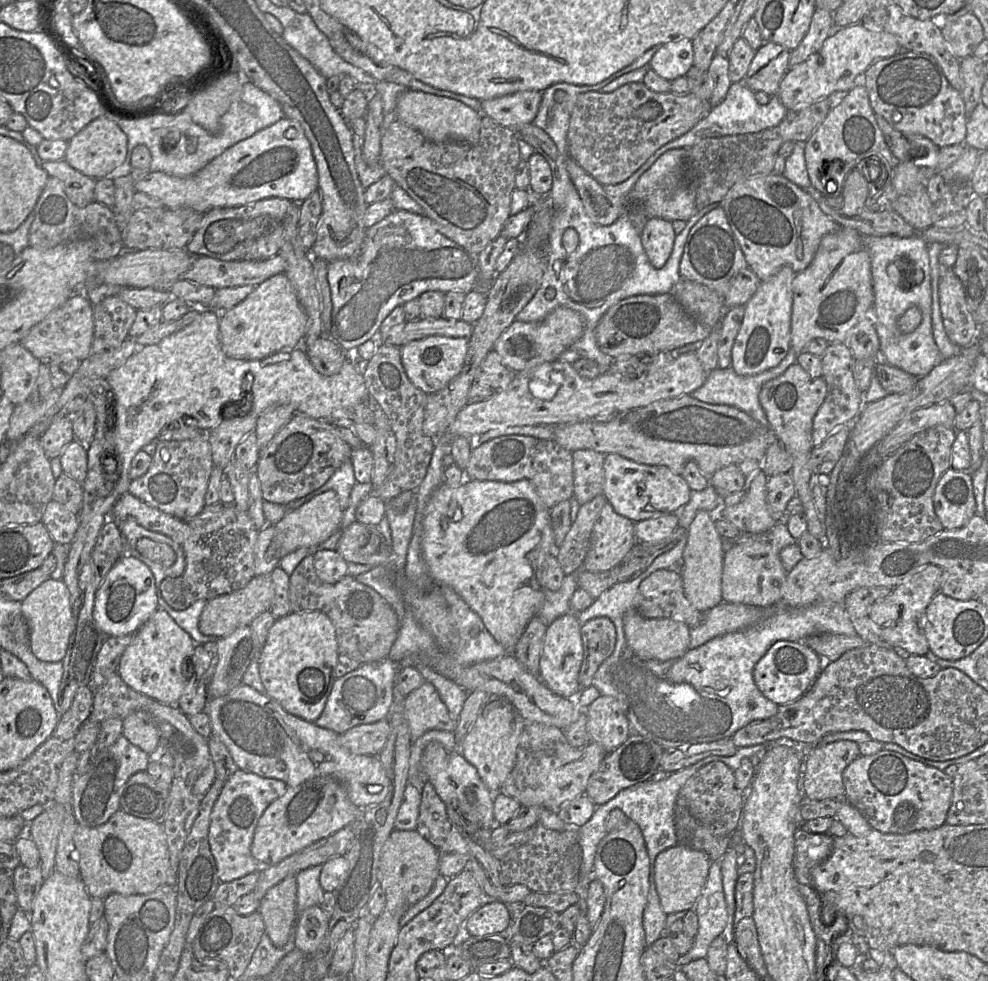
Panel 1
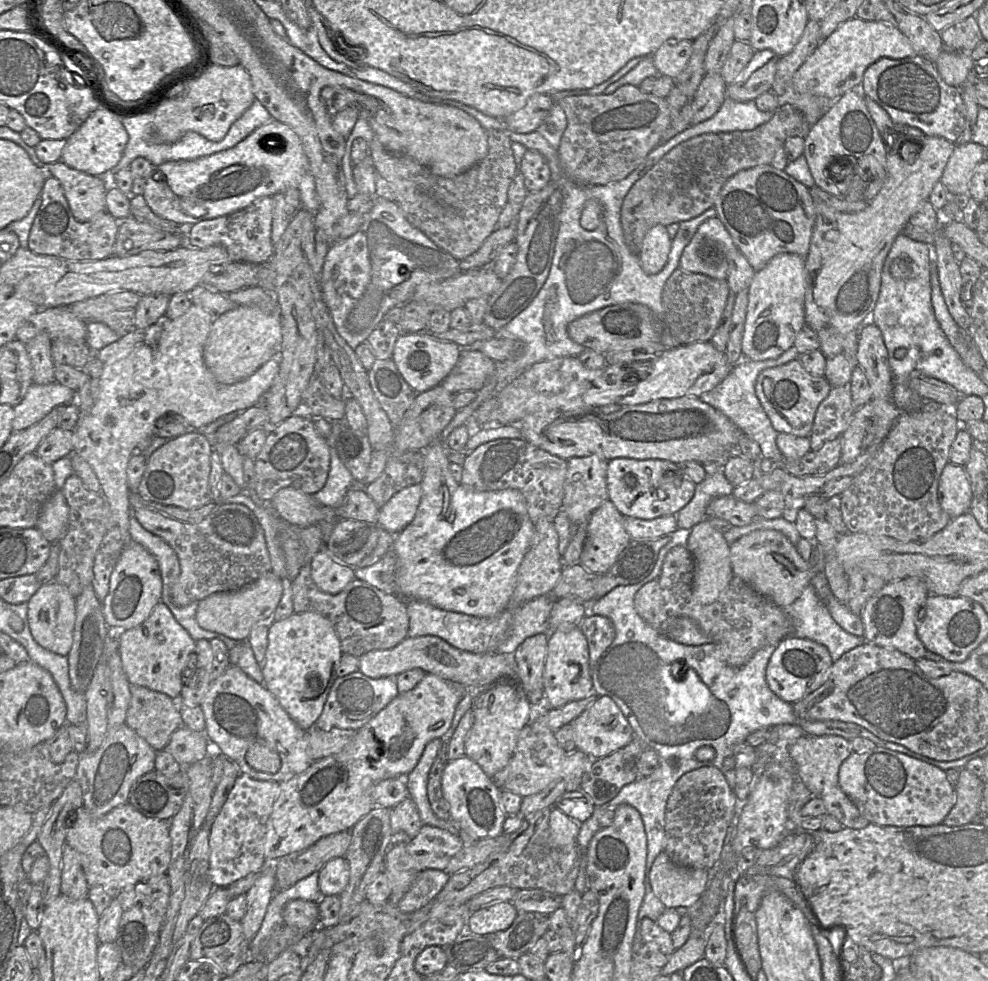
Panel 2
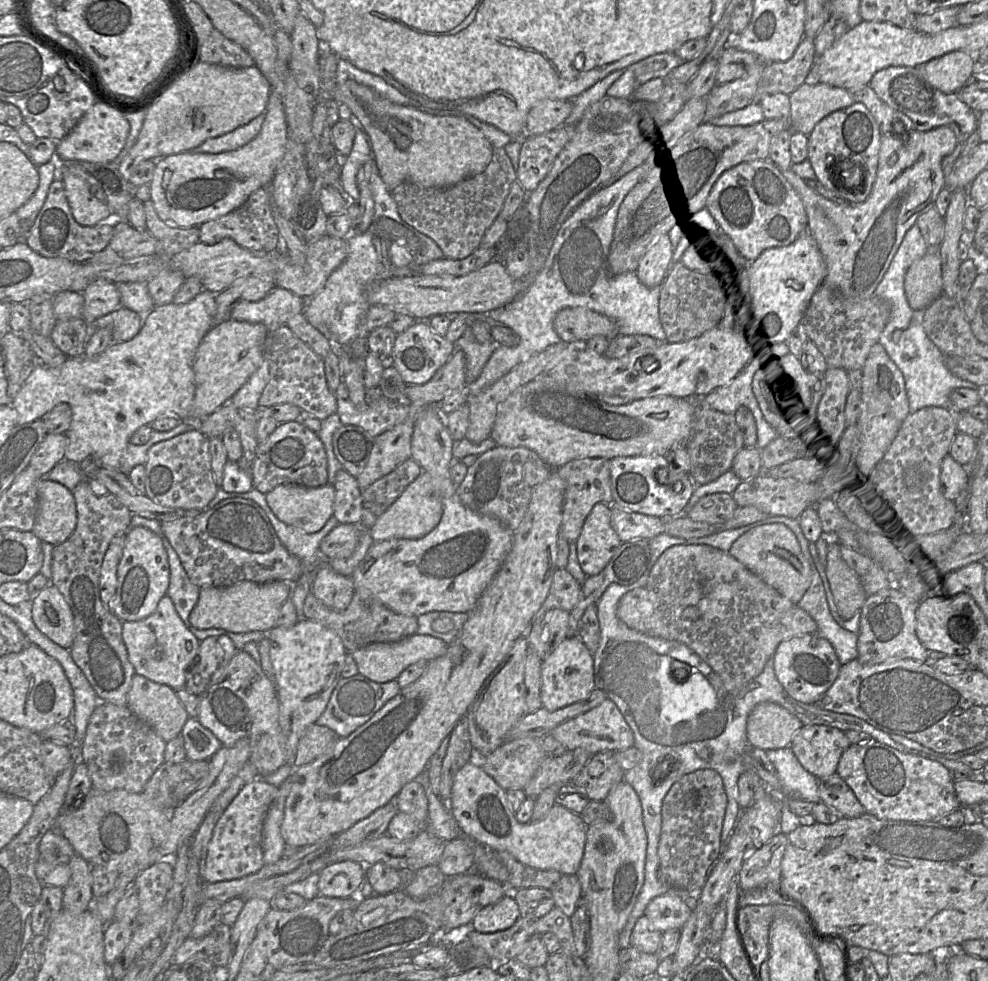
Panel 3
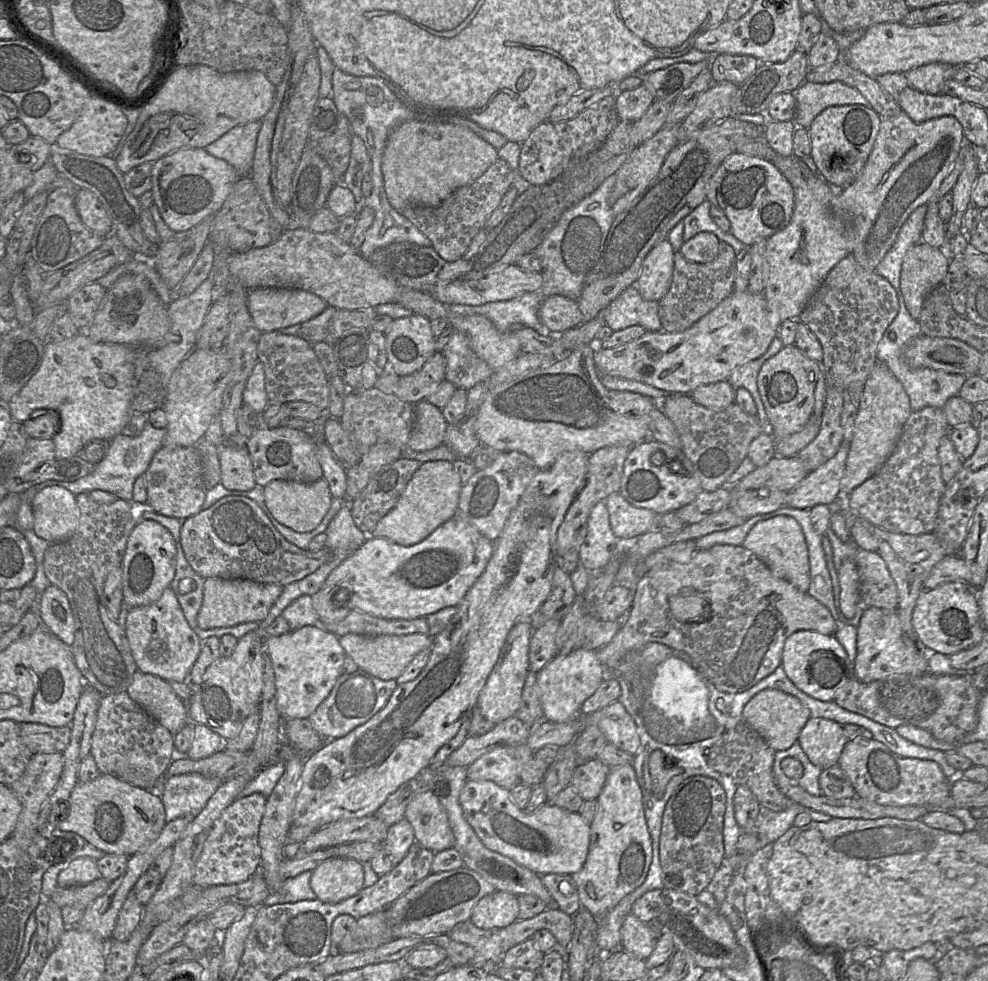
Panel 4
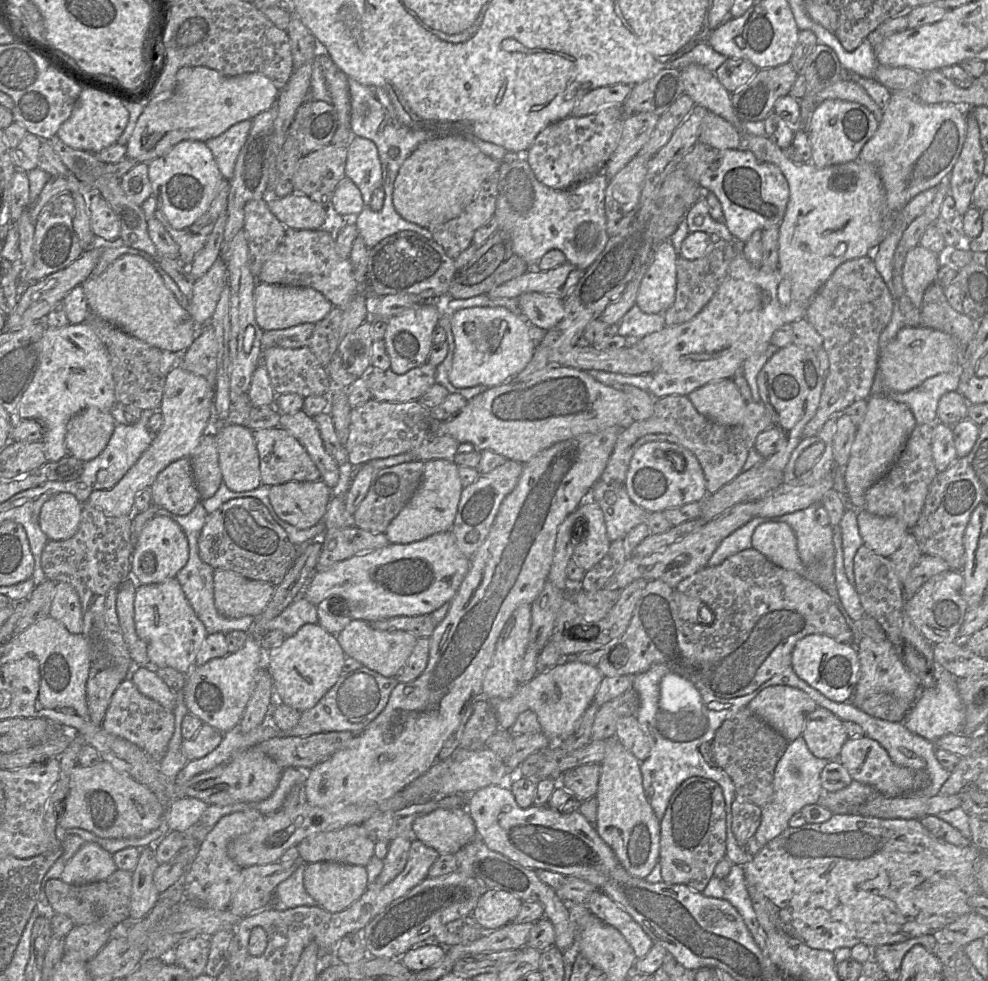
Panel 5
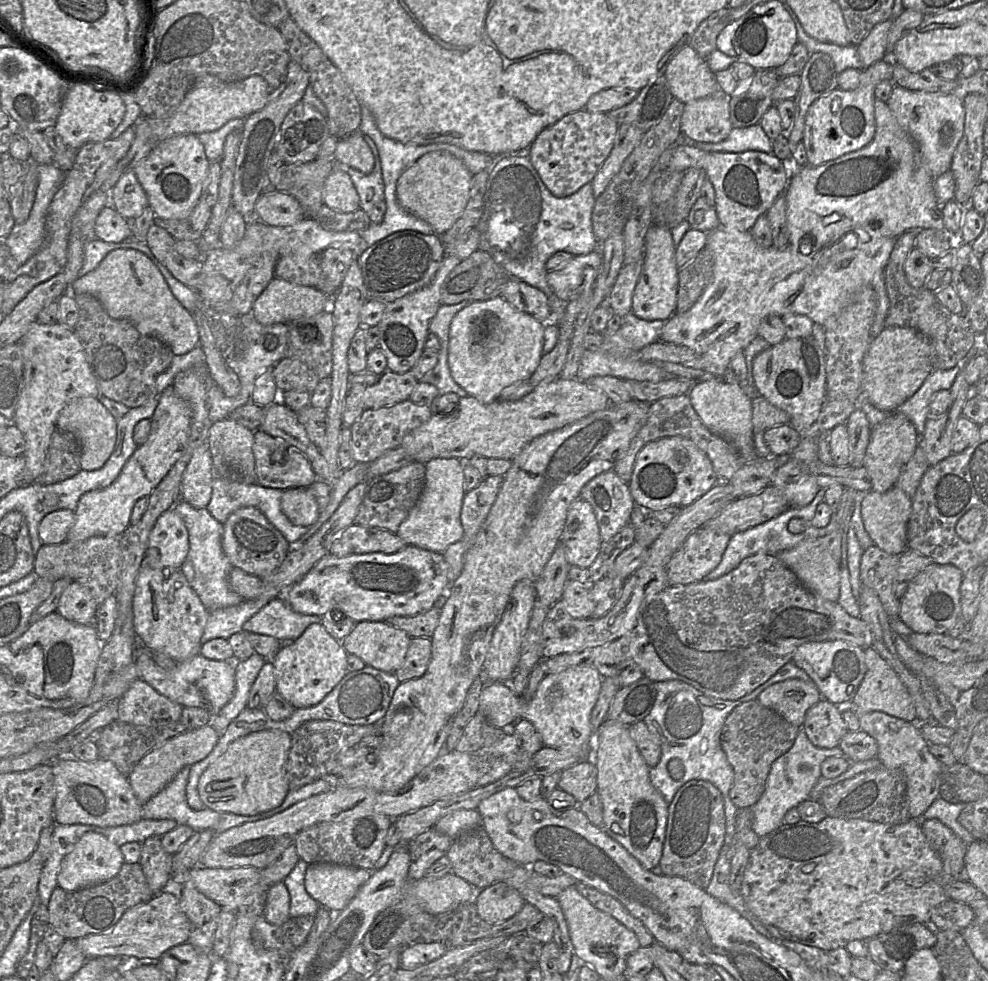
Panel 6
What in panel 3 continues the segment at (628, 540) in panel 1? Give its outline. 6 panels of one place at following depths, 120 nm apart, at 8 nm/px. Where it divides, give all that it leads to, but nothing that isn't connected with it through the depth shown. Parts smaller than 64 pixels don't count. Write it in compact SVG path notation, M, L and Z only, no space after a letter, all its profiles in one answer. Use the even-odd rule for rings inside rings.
M595 504L576 541L578 561L587 576L599 574L622 544L611 523L611 507Z

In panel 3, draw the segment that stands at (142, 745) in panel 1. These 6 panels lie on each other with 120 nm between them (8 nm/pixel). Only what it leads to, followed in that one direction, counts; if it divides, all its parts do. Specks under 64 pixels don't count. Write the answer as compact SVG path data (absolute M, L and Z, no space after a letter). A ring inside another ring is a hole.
M134 675L127 706L166 742L177 738L189 719L177 693L141 675Z

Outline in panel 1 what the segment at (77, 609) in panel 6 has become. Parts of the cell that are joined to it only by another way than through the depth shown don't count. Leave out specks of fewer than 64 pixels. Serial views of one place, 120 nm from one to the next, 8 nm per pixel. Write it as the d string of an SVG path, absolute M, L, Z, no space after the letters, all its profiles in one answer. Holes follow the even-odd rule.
M49 577L21 602L21 606L22 615L29 627L29 646L35 657L46 662L62 661L74 631L70 594L65 583L62 579Z

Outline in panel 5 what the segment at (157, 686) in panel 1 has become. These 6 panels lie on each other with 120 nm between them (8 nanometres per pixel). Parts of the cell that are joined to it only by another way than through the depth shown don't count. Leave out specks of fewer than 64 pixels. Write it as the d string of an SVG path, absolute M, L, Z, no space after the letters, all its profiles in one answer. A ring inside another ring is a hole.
M176 577L156 584L138 584L134 600L134 622L137 635L146 644L151 667L171 667L184 675L190 673L208 632Z

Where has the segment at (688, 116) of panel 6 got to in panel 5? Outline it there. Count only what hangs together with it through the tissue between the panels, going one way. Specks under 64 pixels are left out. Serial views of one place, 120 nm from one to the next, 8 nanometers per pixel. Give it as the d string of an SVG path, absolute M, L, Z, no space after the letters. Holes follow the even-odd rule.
M711 111L702 119L699 141L719 150L742 148L742 136L737 129Z

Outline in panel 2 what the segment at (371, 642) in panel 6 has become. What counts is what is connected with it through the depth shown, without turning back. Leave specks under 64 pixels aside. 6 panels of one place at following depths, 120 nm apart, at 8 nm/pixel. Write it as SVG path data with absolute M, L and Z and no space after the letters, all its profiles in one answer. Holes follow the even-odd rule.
M431 635L406 637L391 649L372 650L359 657L358 671L372 679L398 676L414 668L420 668L426 674L434 674L444 680L461 684L470 691L480 691L496 678L511 681L517 679L517 666L513 654L467 652Z

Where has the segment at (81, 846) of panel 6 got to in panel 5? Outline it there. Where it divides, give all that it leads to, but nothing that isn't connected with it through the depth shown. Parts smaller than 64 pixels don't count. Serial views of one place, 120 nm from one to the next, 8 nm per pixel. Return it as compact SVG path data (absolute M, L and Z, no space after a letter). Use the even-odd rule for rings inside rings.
M87 843L68 861L60 879L70 885L85 885L103 881L116 870L113 854L96 843Z

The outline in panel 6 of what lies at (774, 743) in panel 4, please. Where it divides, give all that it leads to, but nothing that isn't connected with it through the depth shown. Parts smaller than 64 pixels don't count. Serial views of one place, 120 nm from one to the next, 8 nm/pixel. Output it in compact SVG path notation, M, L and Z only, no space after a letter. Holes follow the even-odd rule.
M787 679L763 690L757 700L798 728L804 723L807 710L822 699L813 681Z

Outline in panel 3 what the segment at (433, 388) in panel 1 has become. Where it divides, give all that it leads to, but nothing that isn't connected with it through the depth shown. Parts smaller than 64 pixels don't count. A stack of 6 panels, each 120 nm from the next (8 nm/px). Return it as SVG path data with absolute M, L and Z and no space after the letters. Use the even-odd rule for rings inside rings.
M417 320L407 330L397 334L393 346L393 366L407 385L425 384L449 360L456 349L456 344L435 333L427 321Z

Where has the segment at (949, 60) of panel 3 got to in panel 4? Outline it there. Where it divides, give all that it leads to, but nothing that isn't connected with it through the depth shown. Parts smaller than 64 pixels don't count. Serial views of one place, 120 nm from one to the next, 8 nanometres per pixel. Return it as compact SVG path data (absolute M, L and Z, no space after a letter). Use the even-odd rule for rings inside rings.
M945 63L926 64L905 73L908 84L922 92L931 95L939 95L943 84L953 79L957 68L964 66L953 66Z

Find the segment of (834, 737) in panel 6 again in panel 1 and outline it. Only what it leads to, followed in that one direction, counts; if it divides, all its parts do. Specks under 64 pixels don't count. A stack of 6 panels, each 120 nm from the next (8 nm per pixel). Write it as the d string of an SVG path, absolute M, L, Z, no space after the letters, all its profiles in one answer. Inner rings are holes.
M840 740L815 745L804 754L804 800L844 799L842 773L860 755L858 744Z

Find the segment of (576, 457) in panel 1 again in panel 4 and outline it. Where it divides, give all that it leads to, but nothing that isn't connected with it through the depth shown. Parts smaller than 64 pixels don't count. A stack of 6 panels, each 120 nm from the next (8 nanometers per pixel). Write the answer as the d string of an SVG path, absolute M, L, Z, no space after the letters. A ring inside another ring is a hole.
M626 445L608 446L589 455L585 485L568 508L558 528L557 553L559 557L571 549L577 549L583 542L592 508L599 501L604 501L609 495L619 491L624 463L631 448L632 446Z

